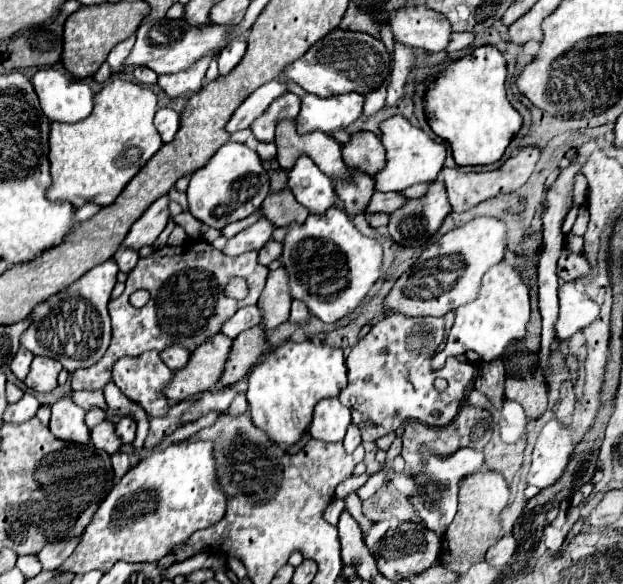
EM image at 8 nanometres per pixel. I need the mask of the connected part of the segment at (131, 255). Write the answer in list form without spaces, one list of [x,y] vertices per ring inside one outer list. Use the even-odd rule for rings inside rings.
[[[119,248],[117,252],[115,252],[115,262],[119,264],[119,270],[121,272],[125,272],[125,274],[129,274],[131,272],[131,268],[135,268],[135,264],[137,264],[137,260],[139,260],[139,254],[137,254],[137,250],[131,250],[131,248]]]

